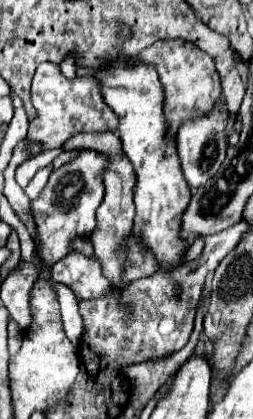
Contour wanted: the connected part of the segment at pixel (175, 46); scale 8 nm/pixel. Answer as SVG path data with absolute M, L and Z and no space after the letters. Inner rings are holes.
M161 39L151 47L145 47L137 61L153 65L159 73L163 85L163 113L167 121L167 141L175 143L177 127L191 119L201 119L209 115L215 107L215 101L221 97L221 77L215 67L215 59L201 51L195 43L185 39Z

